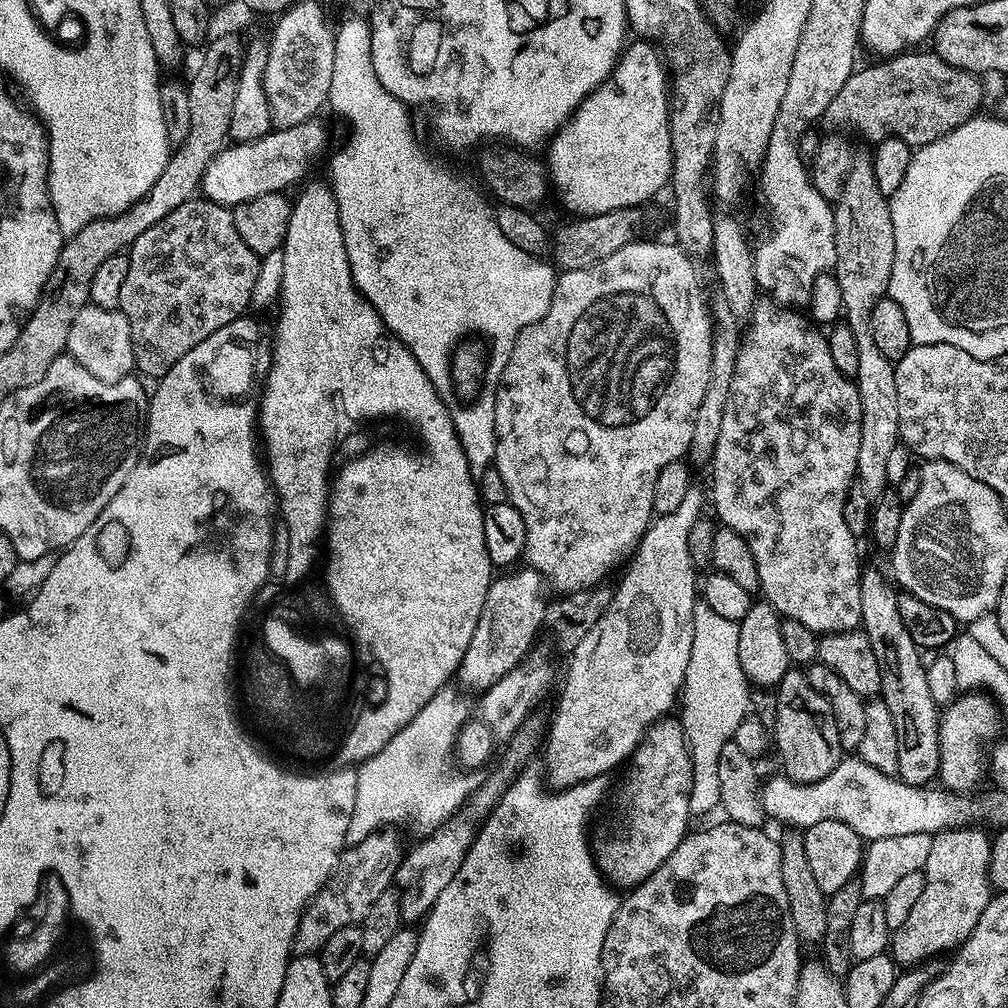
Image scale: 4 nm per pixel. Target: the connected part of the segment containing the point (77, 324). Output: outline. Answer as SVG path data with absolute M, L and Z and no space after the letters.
M91 302L78 310L78 314L74 314L74 322L70 322L66 352L83 368L90 370L94 378L111 384L133 375L136 366L134 346L130 338L130 322L126 322L126 318L117 309L99 308Z

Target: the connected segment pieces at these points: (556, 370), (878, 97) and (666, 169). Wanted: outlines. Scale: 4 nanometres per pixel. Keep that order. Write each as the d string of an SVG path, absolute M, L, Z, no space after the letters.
M640 238L631 244L622 246L622 250L614 250L614 254L610 254L610 258L602 258L602 262L598 262L594 266L579 268L578 270L561 271L556 277L556 289L554 290L554 298L552 299L550 310L546 310L544 316L540 317L539 320L536 320L530 326L526 326L516 335L516 341L508 355L508 361L504 363L504 370L499 373L498 380L500 380L500 385L494 389L494 395L496 397L496 409L494 410L494 422L496 423L496 458L494 461L494 469L496 468L501 482L504 483L505 490L508 491L508 496L506 496L507 503L513 504L518 510L518 514L522 514L522 522L526 522L524 556L526 557L527 563L541 575L547 576L551 587L553 584L559 591L557 593L569 594L582 588L592 588L599 585L603 581L600 579L624 555L627 557L639 545L640 539L644 536L644 531L648 529L649 524L654 519L652 510L654 506L654 481L658 479L658 473L661 472L663 467L670 466L670 462L684 460L688 455L688 447L694 438L694 420L698 414L698 408L702 406L702 400L706 398L706 392L710 386L712 335L714 333L714 312L711 307L708 309L708 300L704 297L704 288L700 285L700 276L696 273L696 264L692 260L695 259L675 242L655 244L652 240L643 240L643 238Z
M909 50L895 56L881 59L880 64L872 64L869 68L857 67L852 76L834 94L830 106L826 106L822 117L822 124L833 128L833 133L848 134L853 132L864 140L869 140L872 146L881 144L886 138L898 138L902 142L919 146L929 144L962 126L981 111L980 103L984 100L984 88L980 85L981 77L974 72L967 72L958 66L950 66L937 56L935 51Z
M636 38L627 45L622 57L617 64L617 68L612 72L611 76L596 88L576 108L572 113L572 119L551 137L550 145L552 149L548 152L548 160L546 159L547 167L550 169L550 178L554 183L554 188L560 191L560 196L564 199L564 204L570 211L576 212L577 217L597 216L598 214L606 214L610 210L618 210L619 208L635 208L637 206L647 205L647 200L651 196L656 196L660 191L669 187L672 178L672 121L670 119L670 72L666 67L666 60L663 55L656 53L655 43L649 42L644 38Z

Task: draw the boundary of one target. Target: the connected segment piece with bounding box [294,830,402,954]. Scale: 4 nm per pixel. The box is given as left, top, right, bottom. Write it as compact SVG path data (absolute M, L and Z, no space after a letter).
M389 831L372 832L362 842L345 847L340 856L340 865L324 885L324 889L304 909L296 931L294 948L297 953L319 953L330 934L351 924L359 925L366 918L366 910L370 910L370 906L378 902L383 892L389 891L396 875L396 867L402 859L402 847L386 832Z

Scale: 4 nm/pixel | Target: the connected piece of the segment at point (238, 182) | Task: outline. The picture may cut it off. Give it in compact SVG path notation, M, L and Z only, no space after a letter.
M316 118L304 120L298 126L276 128L257 140L233 143L231 145L233 148L221 147L219 154L208 163L204 170L203 195L215 204L235 206L247 200L258 198L262 194L288 190L288 187L303 174L308 162L324 148L324 128L318 121L319 119Z

